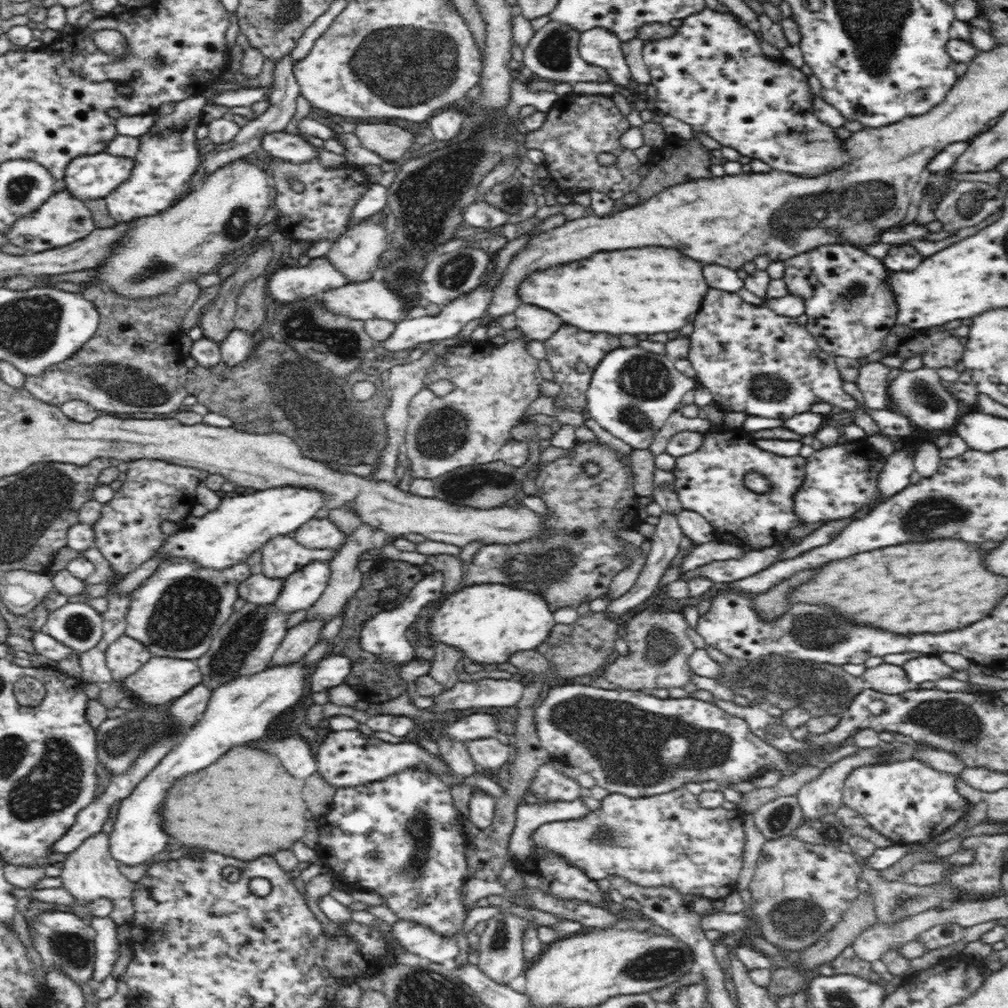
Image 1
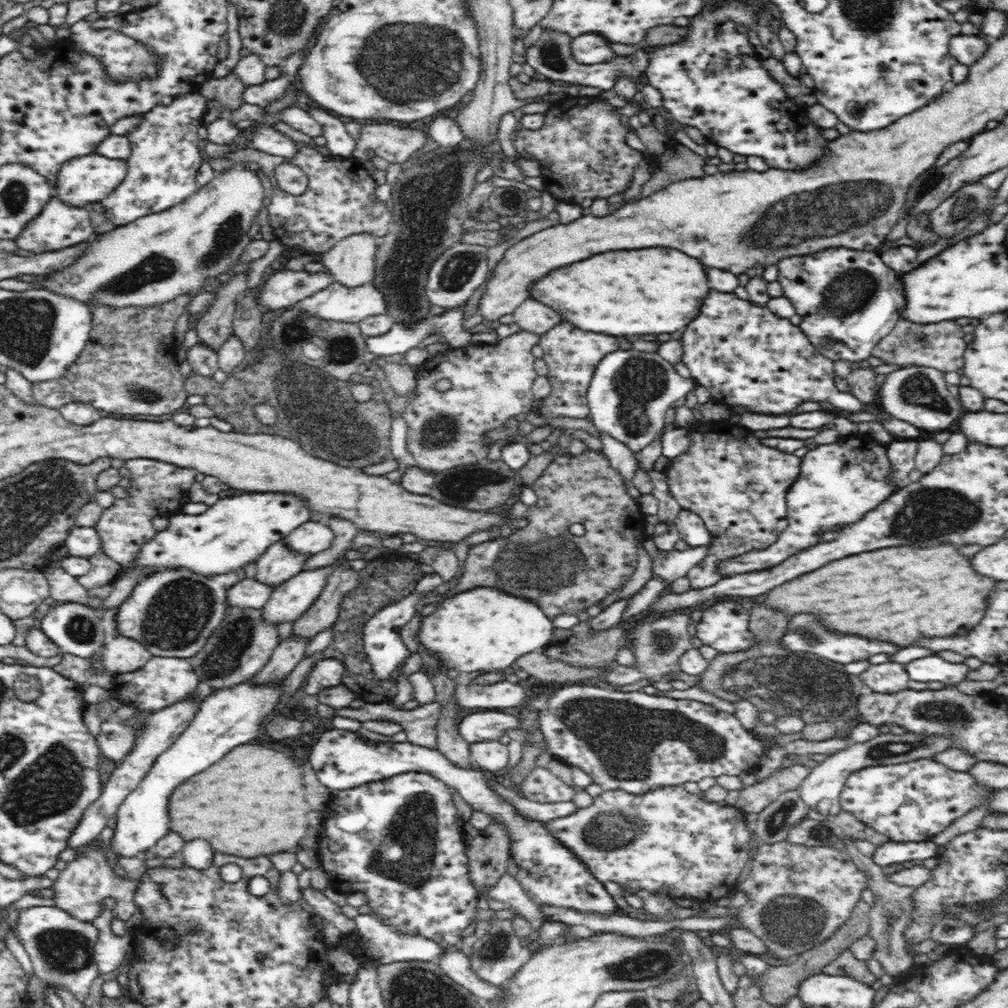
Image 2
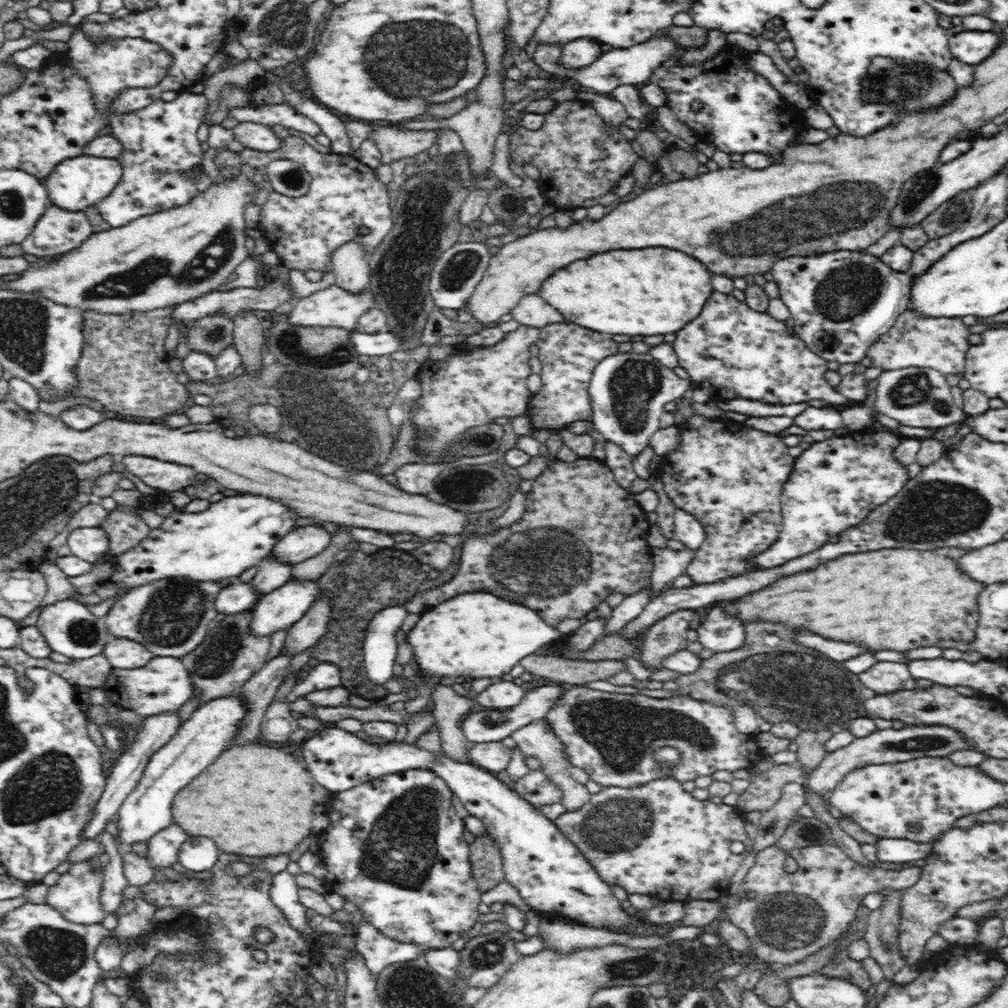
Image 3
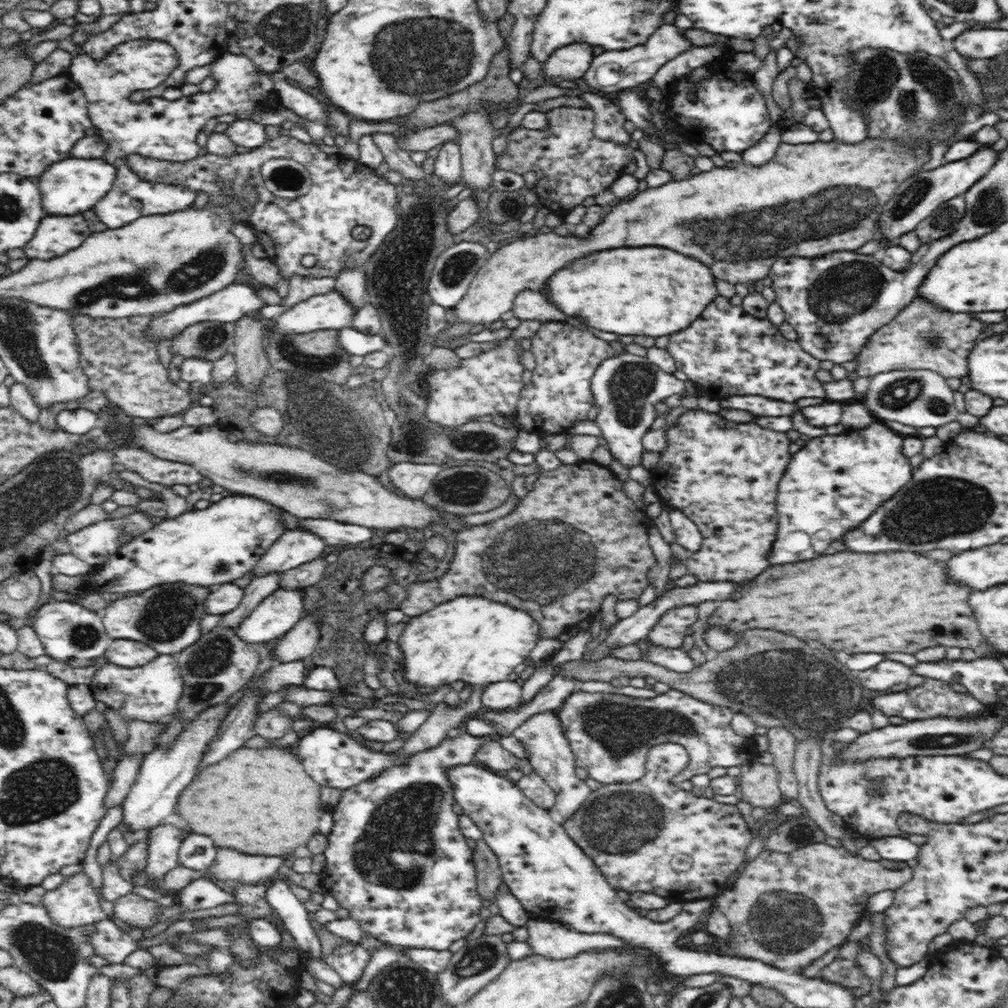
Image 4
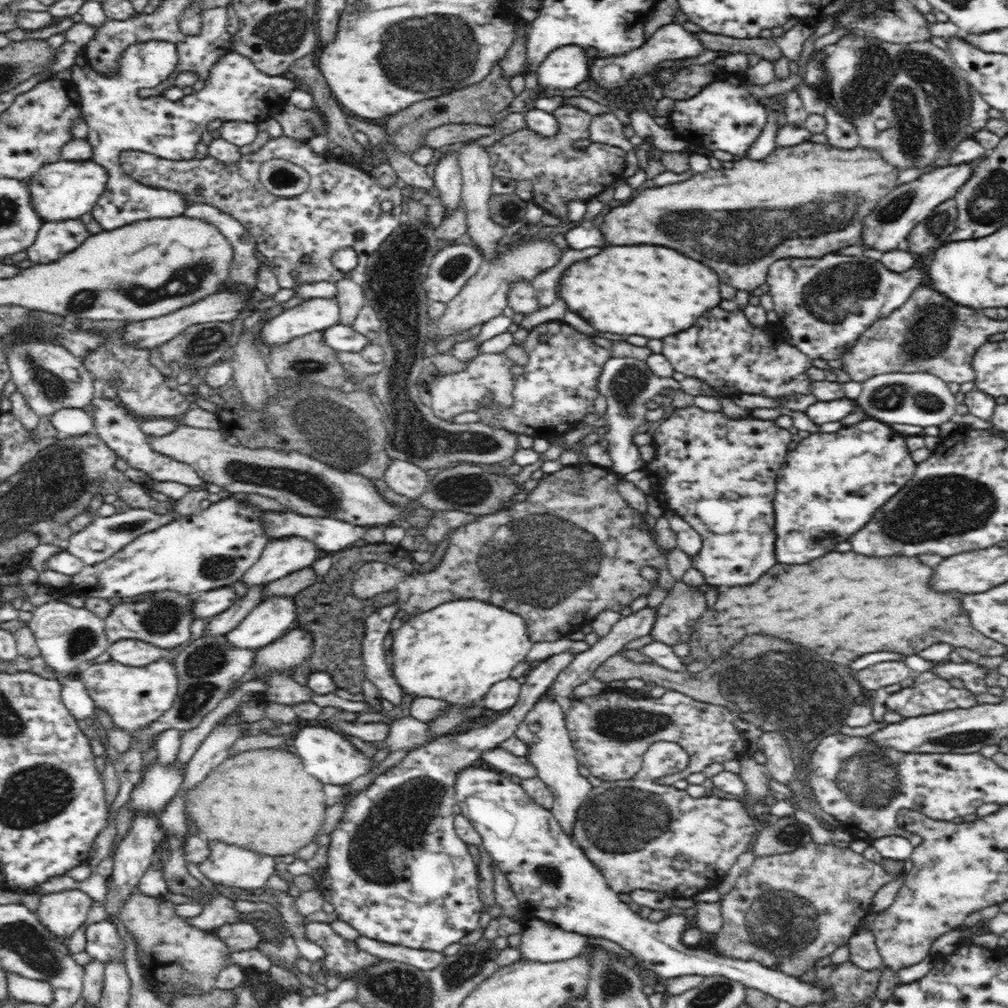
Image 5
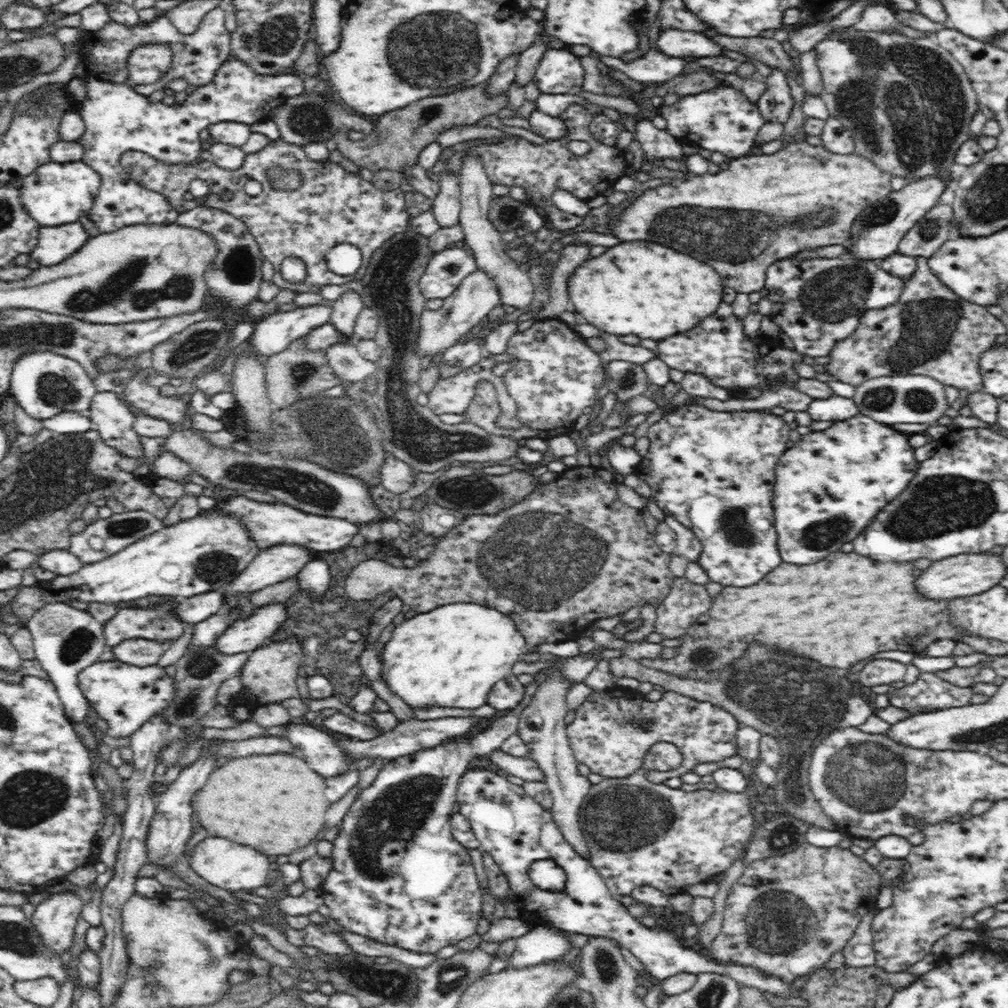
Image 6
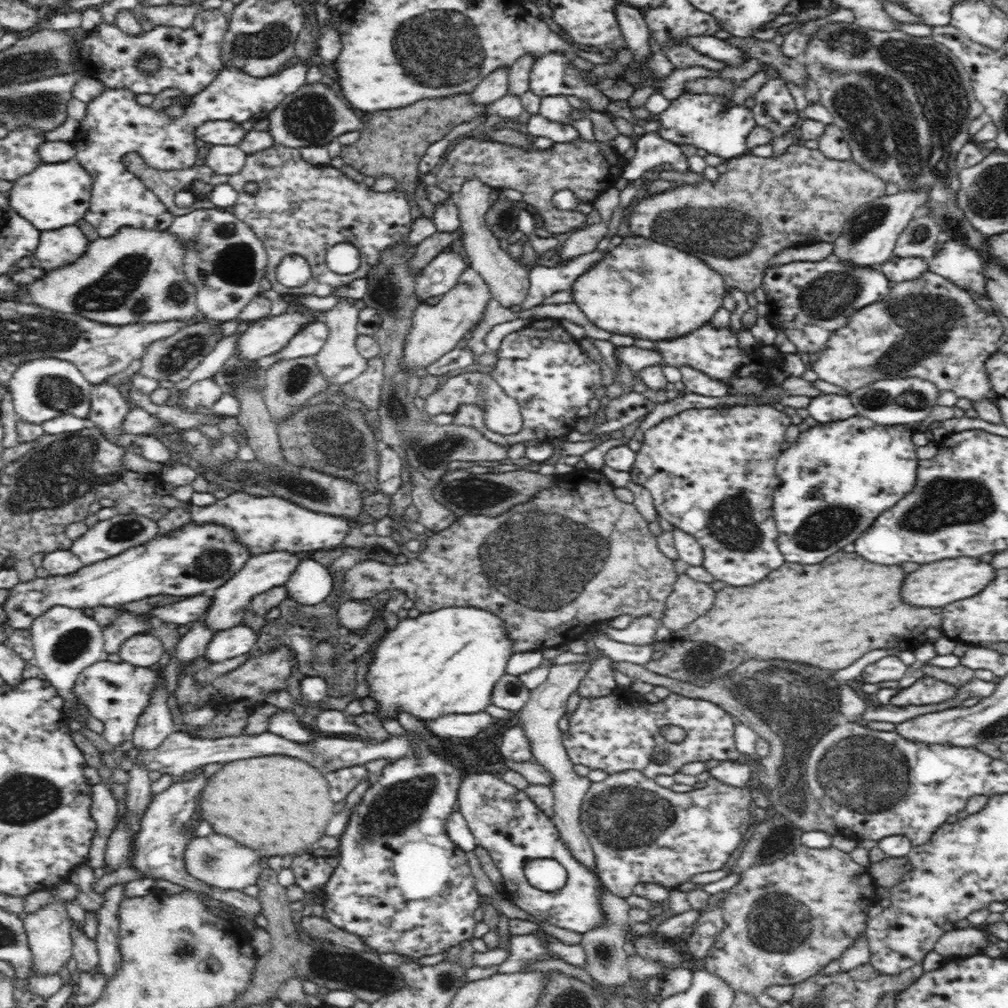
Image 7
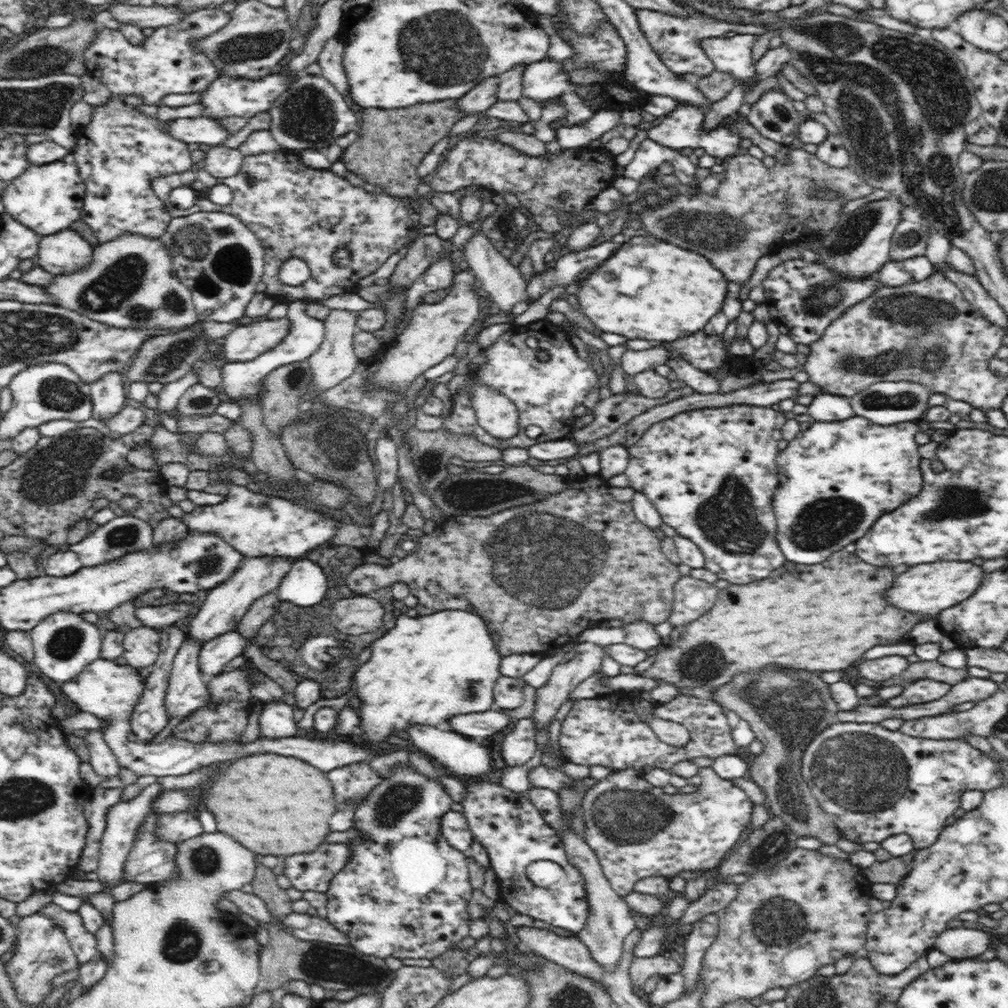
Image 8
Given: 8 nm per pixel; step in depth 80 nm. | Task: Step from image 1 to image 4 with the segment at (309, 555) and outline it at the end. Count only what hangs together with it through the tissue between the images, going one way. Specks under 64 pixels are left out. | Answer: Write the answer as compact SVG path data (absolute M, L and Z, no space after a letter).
M278 573L254 577L244 589L244 596L238 606L220 616L218 624L222 627L237 629L239 624L262 602L268 595L278 589Z

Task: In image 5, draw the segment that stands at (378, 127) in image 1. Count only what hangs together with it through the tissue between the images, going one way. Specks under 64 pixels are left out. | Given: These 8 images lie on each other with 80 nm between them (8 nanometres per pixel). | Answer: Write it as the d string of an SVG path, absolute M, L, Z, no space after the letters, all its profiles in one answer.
M445 124L433 128L425 136L425 146L430 148L440 148L456 142L464 142L468 139L475 139L483 134L480 124Z

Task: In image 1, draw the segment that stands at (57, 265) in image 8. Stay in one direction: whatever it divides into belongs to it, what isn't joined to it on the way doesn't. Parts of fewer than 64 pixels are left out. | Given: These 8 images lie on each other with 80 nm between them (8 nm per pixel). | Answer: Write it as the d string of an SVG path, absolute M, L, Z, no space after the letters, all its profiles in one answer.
M70 191L55 192L47 198L38 209L20 217L8 233L8 240L16 247L45 252L68 246L80 238L88 237L95 230L92 213L85 201L74 197Z

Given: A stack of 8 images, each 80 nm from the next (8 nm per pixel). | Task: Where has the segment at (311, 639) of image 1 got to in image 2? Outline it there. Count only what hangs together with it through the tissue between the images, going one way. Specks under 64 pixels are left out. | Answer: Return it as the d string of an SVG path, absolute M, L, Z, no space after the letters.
M289 637L279 643L264 668L255 674L250 681L253 683L277 683L286 678L296 665L303 659L304 648L308 639Z

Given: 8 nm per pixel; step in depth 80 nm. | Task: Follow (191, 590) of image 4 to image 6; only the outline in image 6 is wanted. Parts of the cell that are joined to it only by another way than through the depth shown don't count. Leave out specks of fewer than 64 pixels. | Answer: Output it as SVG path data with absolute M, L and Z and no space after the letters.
M166 602L156 608L121 608L108 622L105 622L103 633L107 648L115 647L120 642L132 638L147 638L149 641L176 640L182 636L184 626L178 615L174 613L176 602Z

